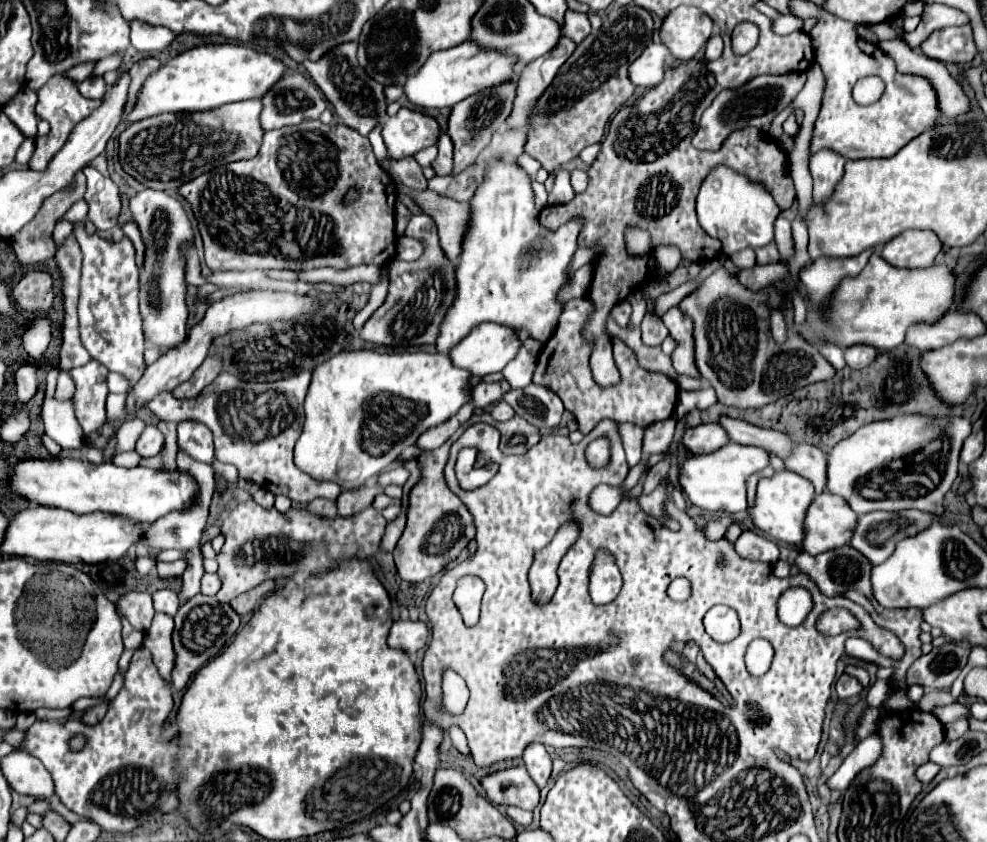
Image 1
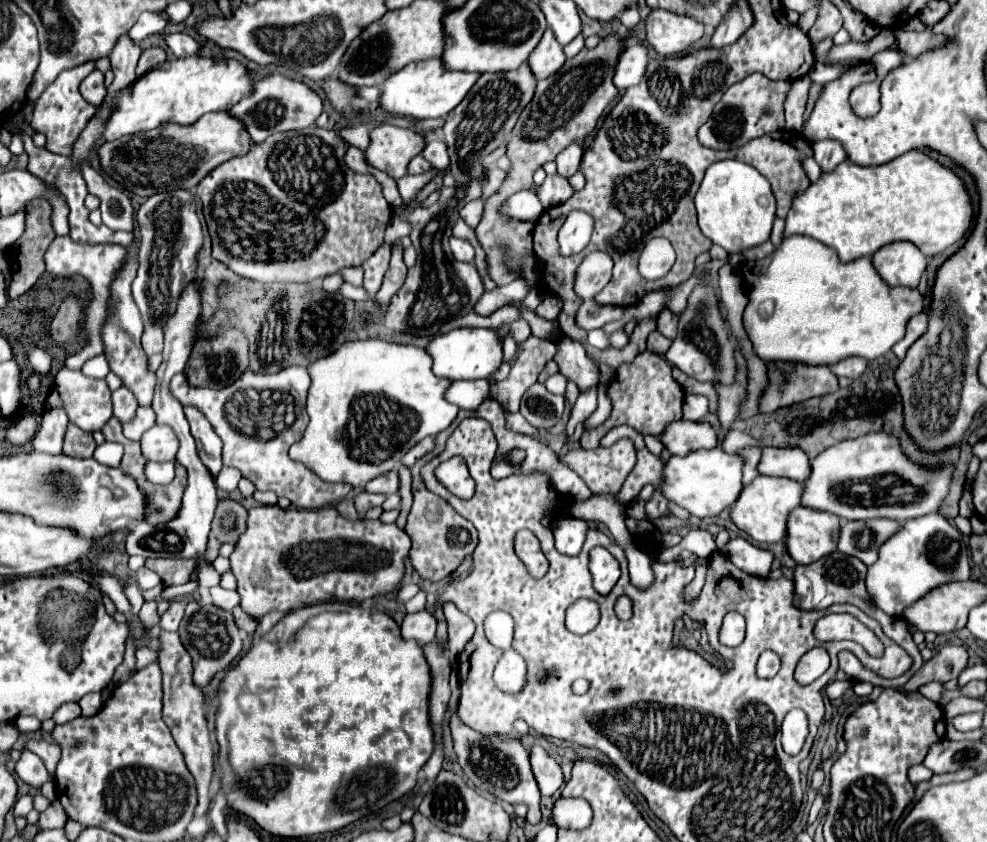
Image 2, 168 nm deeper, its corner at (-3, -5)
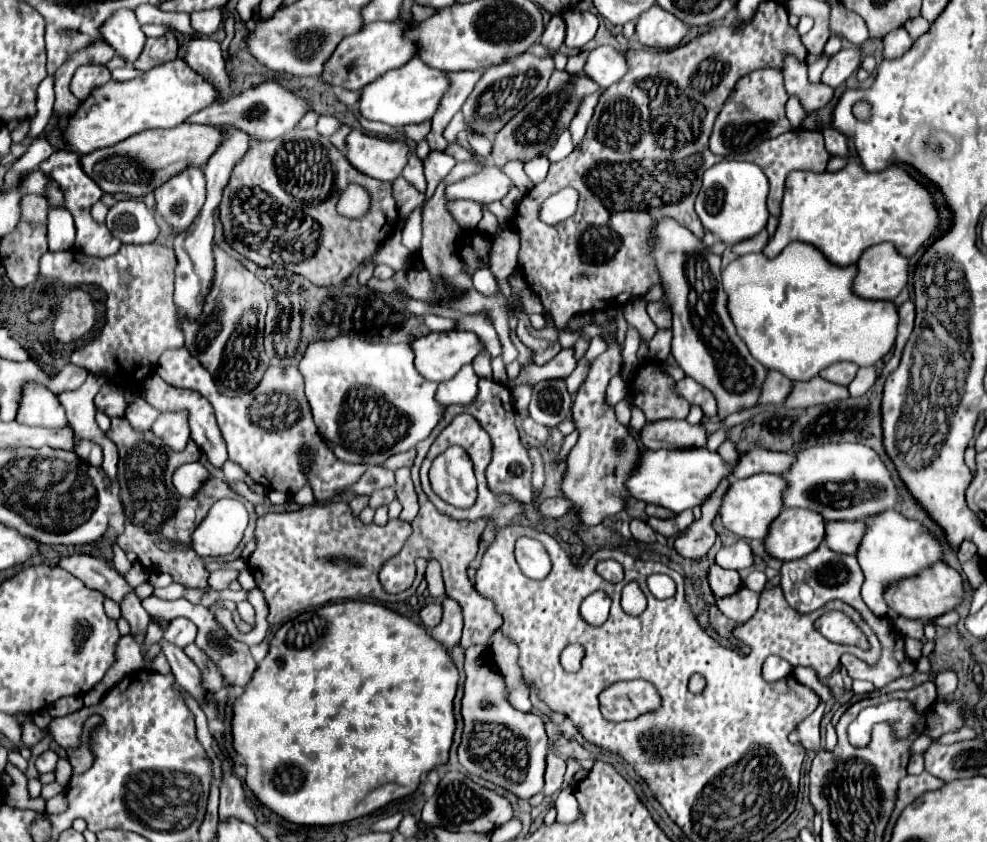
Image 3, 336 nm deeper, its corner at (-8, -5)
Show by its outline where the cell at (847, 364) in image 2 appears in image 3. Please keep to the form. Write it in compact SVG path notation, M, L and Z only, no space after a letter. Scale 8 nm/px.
M835 362L835 364L831 364L829 368L825 368L825 370L819 372L819 374L821 374L825 380L831 380L831 382L835 382L835 384L847 386L847 384L855 378L857 370L859 370L859 366L853 364L853 362Z

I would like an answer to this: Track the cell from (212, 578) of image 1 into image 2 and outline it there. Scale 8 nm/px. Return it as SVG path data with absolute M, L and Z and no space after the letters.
M214 586L210 590L210 596L212 596L212 604L222 608L222 610L232 610L234 606L240 604L240 598L238 598L238 592L232 592L232 590L224 590L220 586Z

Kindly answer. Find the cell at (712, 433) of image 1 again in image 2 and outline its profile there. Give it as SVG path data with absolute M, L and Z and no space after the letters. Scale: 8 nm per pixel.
M674 420L674 424L668 424L658 438L662 446L676 456L686 456L688 452L716 446L716 430L708 422Z

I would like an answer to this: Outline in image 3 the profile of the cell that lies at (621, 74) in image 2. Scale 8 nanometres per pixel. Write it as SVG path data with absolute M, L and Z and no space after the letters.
M611 46L595 48L589 52L583 74L599 82L601 88L609 88L627 74L627 56L625 52Z

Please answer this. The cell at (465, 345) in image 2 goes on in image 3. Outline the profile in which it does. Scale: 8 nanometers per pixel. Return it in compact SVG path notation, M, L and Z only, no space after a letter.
M465 330L431 332L431 334L415 340L411 346L415 348L415 366L419 368L421 376L427 378L427 380L435 380L435 382L451 380L461 370L461 366L471 364L475 360L475 356L485 350L485 346L477 338L477 334L465 332Z

